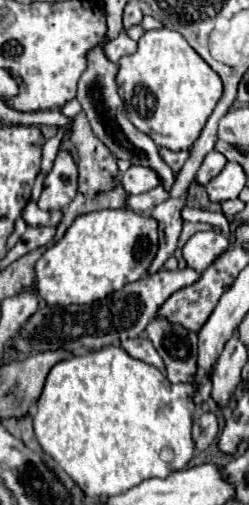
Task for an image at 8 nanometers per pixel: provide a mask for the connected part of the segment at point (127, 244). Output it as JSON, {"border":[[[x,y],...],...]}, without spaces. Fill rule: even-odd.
{"border":[[[129,208],[97,210],[77,216],[65,236],[49,246],[35,264],[37,294],[49,306],[93,304],[147,274],[159,248],[157,220]]]}

